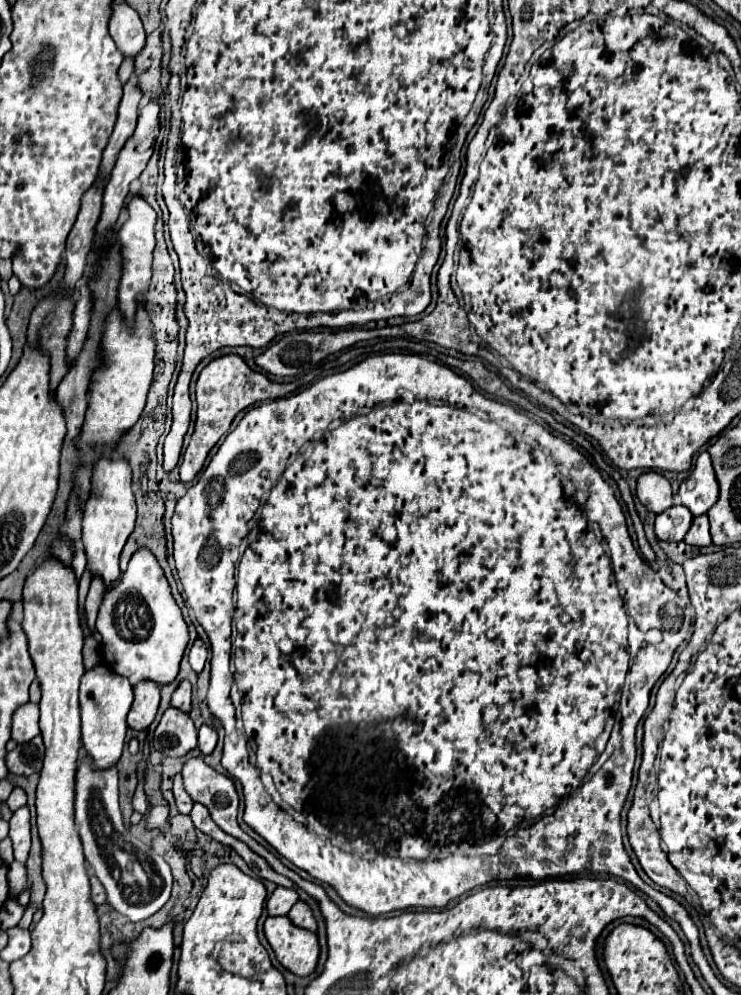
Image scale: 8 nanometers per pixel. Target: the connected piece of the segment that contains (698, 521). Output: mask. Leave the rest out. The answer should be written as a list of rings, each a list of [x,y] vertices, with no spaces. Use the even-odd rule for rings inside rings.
[[[708,515],[694,517],[692,527],[690,527],[690,531],[686,533],[684,541],[686,541],[688,545],[698,545],[698,547],[708,547],[708,545],[712,545],[712,539],[710,539],[710,523],[708,523]]]

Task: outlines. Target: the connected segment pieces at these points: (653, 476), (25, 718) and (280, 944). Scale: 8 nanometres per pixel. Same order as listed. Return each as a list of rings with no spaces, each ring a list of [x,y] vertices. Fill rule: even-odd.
[[[646,471],[638,477],[636,481],[636,495],[640,503],[652,511],[652,513],[662,513],[668,507],[672,507],[672,487],[670,481],[654,471]]]
[[[26,703],[14,711],[14,723],[12,723],[12,739],[16,743],[28,743],[40,733],[38,727],[38,705]]]
[[[268,917],[264,933],[278,961],[292,973],[306,977],[316,971],[320,959],[318,935],[294,925],[288,917]]]

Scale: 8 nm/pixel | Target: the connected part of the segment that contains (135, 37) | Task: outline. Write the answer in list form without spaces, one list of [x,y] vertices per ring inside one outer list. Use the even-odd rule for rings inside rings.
[[[116,5],[110,19],[110,35],[120,49],[120,53],[128,59],[134,59],[146,45],[146,33],[138,13],[128,5]]]

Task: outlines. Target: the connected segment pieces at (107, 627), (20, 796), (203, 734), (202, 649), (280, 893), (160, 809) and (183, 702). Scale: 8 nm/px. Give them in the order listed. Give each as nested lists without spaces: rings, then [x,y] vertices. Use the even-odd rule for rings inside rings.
[[[140,547],[118,583],[108,589],[98,611],[96,629],[102,635],[100,649],[104,663],[132,685],[142,679],[164,685],[178,675],[180,659],[188,645],[188,625],[170,593],[168,579],[150,549]]]
[[[14,787],[14,791],[12,791],[10,797],[6,799],[6,803],[8,803],[8,807],[10,807],[12,811],[16,811],[18,807],[22,807],[22,805],[26,803],[26,793],[24,793],[24,789],[22,789],[22,787]]]
[[[202,725],[202,727],[198,729],[198,741],[200,741],[198,747],[200,747],[202,755],[210,755],[210,753],[214,751],[216,743],[218,743],[218,735],[216,735],[216,731],[214,731],[212,727]]]
[[[196,639],[190,649],[190,665],[196,673],[200,673],[204,669],[204,663],[206,663],[206,645],[202,639]]]
[[[276,887],[276,891],[272,893],[272,897],[268,899],[268,915],[288,915],[288,911],[292,909],[292,905],[298,901],[298,893],[294,889],[284,889],[284,887]]]
[[[166,803],[166,805],[156,805],[156,807],[152,807],[152,813],[150,813],[150,817],[148,817],[146,827],[148,827],[148,829],[152,829],[152,827],[164,829],[168,817],[170,817],[170,805],[168,805],[168,803]]]
[[[182,681],[172,693],[172,705],[180,711],[190,711],[190,681]]]

